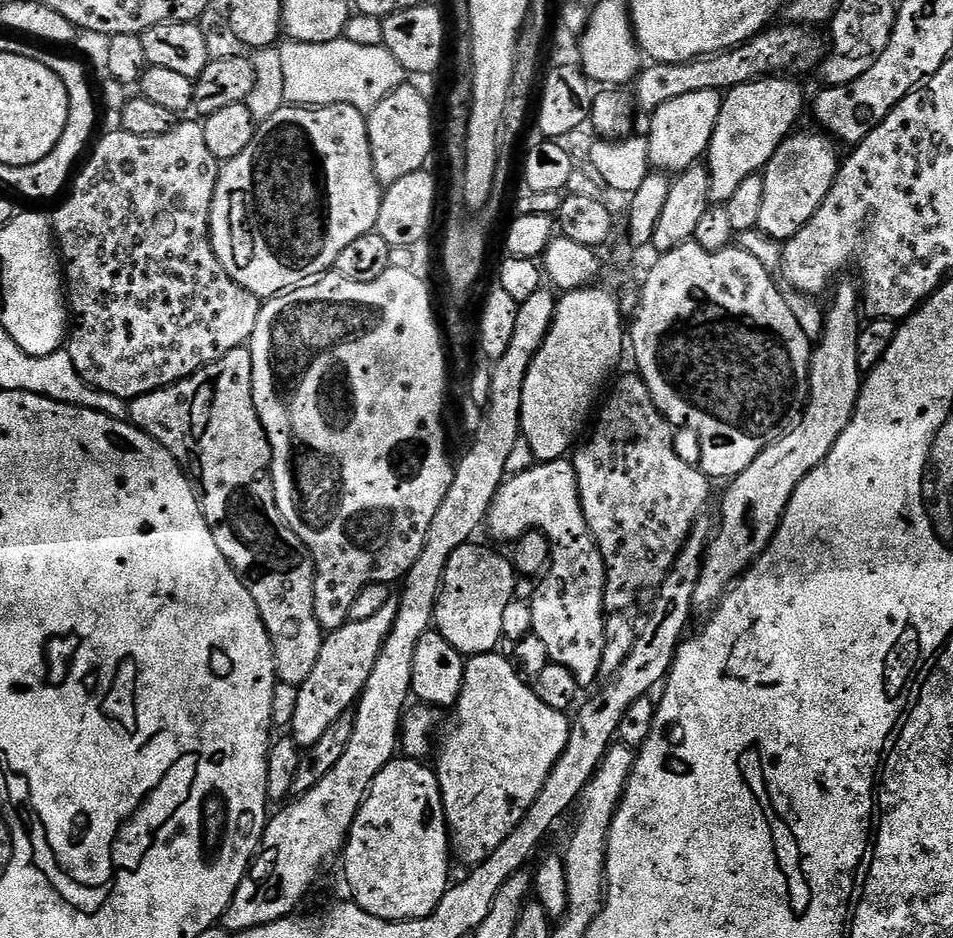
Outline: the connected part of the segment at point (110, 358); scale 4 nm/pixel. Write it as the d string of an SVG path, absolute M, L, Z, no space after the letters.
M188 120L184 124L183 121L177 123L176 127L166 134L146 138L138 138L138 134L130 134L123 130L115 131L108 132L100 141L99 139L95 141L96 149L94 144L91 149L92 157L91 152L87 157L88 165L75 173L74 183L67 193L68 201L56 213L51 213L50 219L52 235L56 238L58 255L62 261L62 275L66 281L66 304L70 309L70 331L66 336L68 357L74 362L74 370L78 370L78 374L91 388L119 400L131 402L139 396L146 395L147 392L157 392L159 388L168 388L179 380L185 380L187 376L194 375L199 368L218 362L223 356L230 354L230 350L245 347L252 339L254 326L258 326L262 302L254 294L238 286L238 282L234 282L230 274L226 274L222 262L218 262L212 245L208 223L221 165L206 146L203 123L195 124L194 121Z

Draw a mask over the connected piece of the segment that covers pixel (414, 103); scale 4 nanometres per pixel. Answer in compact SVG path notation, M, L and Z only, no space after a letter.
M408 87L394 89L385 100L378 102L374 111L367 113L374 174L384 186L406 178L406 174L421 171L432 152L432 108L418 89Z

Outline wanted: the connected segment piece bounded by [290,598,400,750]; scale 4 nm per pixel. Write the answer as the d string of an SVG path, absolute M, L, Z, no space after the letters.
M393 598L373 614L370 618L349 620L341 628L333 628L324 637L324 645L318 654L318 662L314 662L314 670L310 670L310 678L299 685L296 705L292 708L291 739L295 740L302 750L310 749L344 712L349 711L359 701L364 692L366 682L370 678L370 670L374 670L374 662L378 662L378 654L386 642L400 610L399 599Z

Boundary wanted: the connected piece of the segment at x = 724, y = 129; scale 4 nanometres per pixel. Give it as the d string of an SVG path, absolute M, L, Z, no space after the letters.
M765 78L734 86L723 93L722 110L714 126L714 134L708 143L706 163L710 174L710 194L717 205L727 205L728 199L746 182L746 178L763 173L764 167L774 158L778 146L793 135L796 119L804 108L804 92L792 78Z

